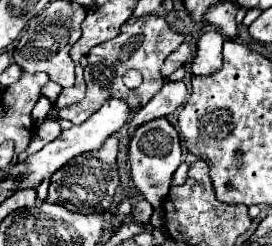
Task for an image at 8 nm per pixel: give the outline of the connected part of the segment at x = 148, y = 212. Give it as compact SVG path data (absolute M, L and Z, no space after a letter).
M140 200L136 206L134 206L134 212L132 212L132 218L140 224L148 224L150 222L150 216L152 216L152 206L146 202L146 200Z

